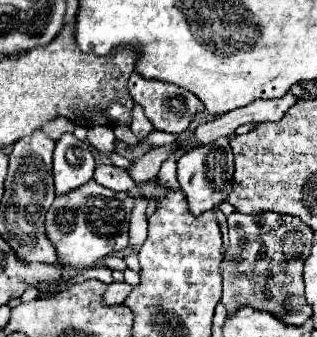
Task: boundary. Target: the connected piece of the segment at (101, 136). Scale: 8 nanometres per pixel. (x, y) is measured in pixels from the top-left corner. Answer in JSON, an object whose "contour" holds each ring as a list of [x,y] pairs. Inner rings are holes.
{"contour":[[[92,126],[92,128],[88,128],[86,140],[88,140],[102,156],[108,156],[108,154],[114,152],[116,136],[114,136],[114,130],[110,130],[108,126]]]}

